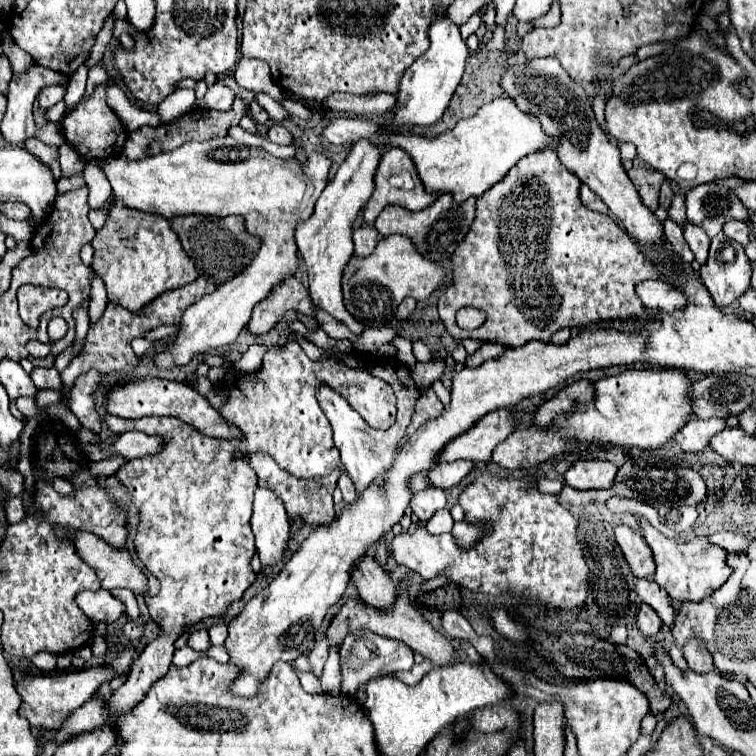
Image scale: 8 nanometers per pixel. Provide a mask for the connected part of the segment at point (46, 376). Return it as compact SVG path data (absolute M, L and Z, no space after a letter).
M34 368L30 376L32 376L32 380L34 380L38 390L52 388L52 390L64 392L64 382L62 382L60 372L56 368Z

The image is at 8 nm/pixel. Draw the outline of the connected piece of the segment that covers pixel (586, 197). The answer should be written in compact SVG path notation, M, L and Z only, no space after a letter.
M582 184L582 190L580 190L580 198L582 198L582 204L584 206L588 206L590 210L596 210L596 212L602 212L602 214L606 214L608 212L608 208L606 208L606 204L586 186L586 184Z

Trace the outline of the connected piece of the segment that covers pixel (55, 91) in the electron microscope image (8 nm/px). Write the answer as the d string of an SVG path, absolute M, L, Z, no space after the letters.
M46 86L46 88L42 88L42 92L38 94L38 104L40 104L40 108L50 108L50 106L54 106L56 102L60 102L62 100L62 96L64 96L64 88L62 86Z

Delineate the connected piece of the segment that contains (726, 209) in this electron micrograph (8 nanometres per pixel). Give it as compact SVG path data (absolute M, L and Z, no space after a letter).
M700 184L688 190L686 214L688 222L704 228L710 238L714 238L728 220L748 218L748 210L742 202L730 190L718 188L716 184Z

